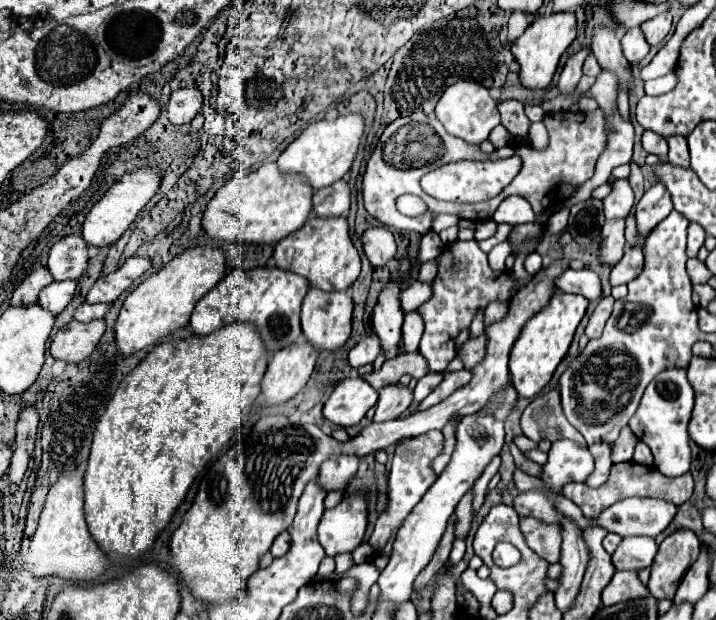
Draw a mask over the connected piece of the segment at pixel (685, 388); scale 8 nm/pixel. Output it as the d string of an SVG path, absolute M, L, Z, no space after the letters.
M670 368L660 372L646 388L642 402L636 414L630 420L632 432L650 446L654 454L654 466L664 476L682 476L690 470L690 438L688 438L688 422L694 406L694 390L688 384L684 368Z

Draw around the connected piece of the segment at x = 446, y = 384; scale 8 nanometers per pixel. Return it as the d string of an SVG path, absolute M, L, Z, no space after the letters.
M460 370L460 372L446 374L444 380L440 382L440 386L436 386L436 390L432 390L432 394L428 394L428 398L424 398L424 400L420 402L420 406L416 408L416 412L428 410L428 408L440 404L440 402L442 402L444 398L448 398L454 390L466 386L470 380L472 380L472 372L470 372L470 370Z

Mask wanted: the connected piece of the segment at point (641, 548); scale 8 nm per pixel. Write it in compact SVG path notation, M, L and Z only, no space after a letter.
M638 536L638 538L624 538L616 552L612 554L612 564L616 570L632 570L638 572L648 568L656 556L656 542L654 538Z

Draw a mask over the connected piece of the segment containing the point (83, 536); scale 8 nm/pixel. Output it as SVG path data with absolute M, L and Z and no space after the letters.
M70 472L62 474L58 482L50 488L44 510L40 514L40 524L36 534L32 536L26 568L36 578L44 576L58 576L74 584L90 584L100 574L104 574L108 558L98 550L96 542L92 540L86 520L84 520L84 486L82 474Z

